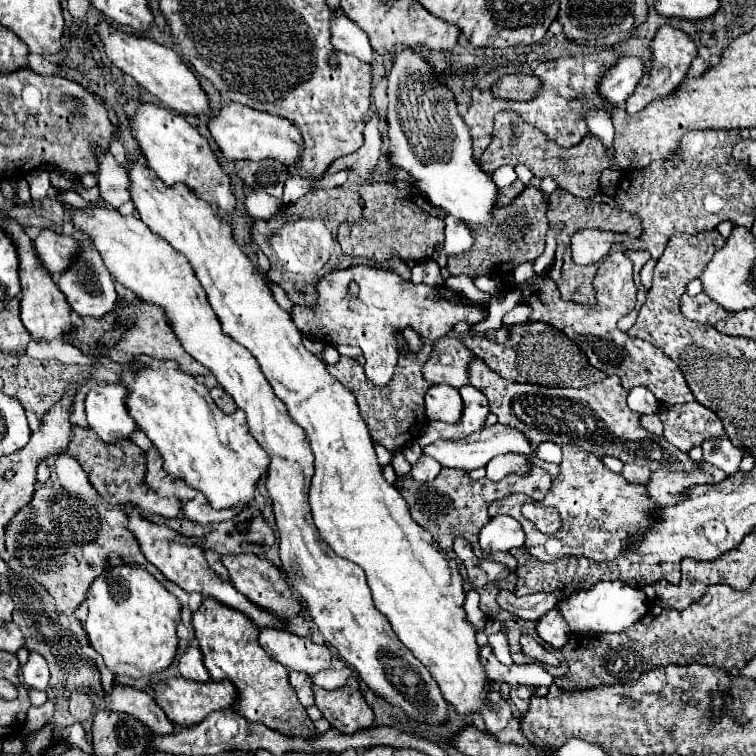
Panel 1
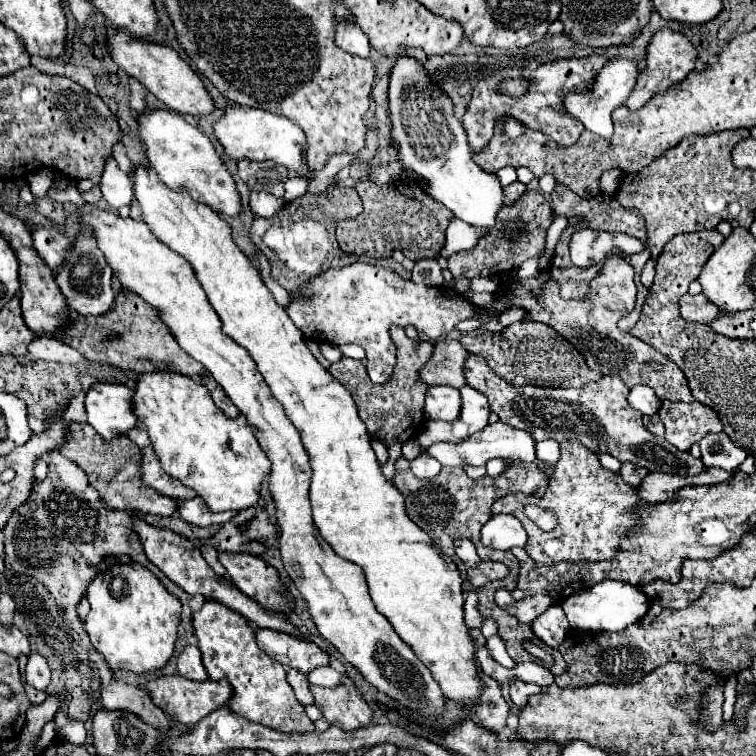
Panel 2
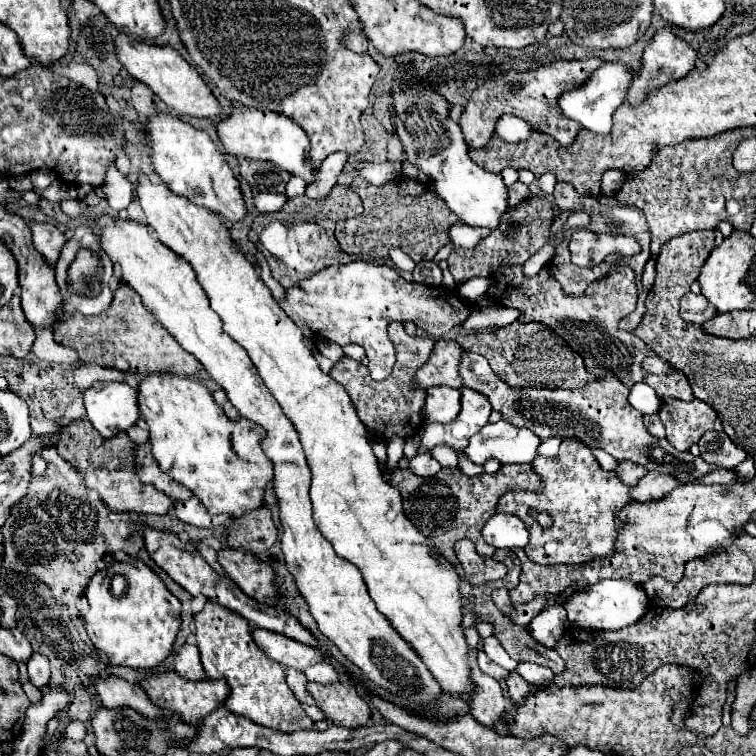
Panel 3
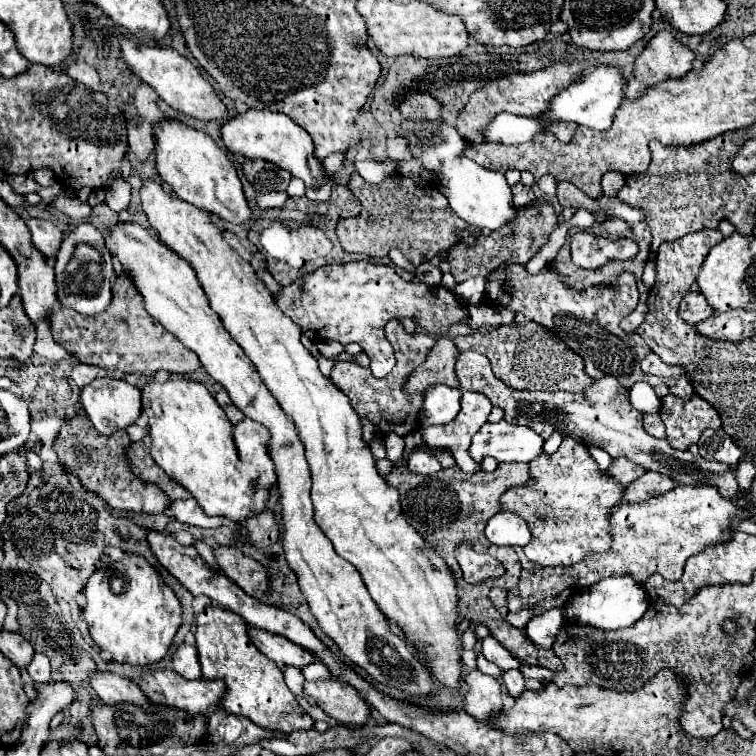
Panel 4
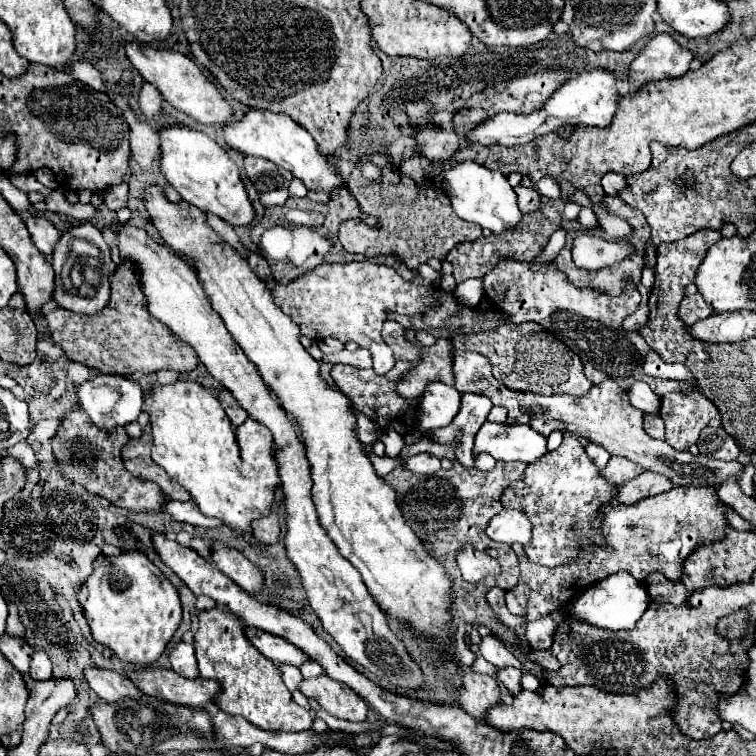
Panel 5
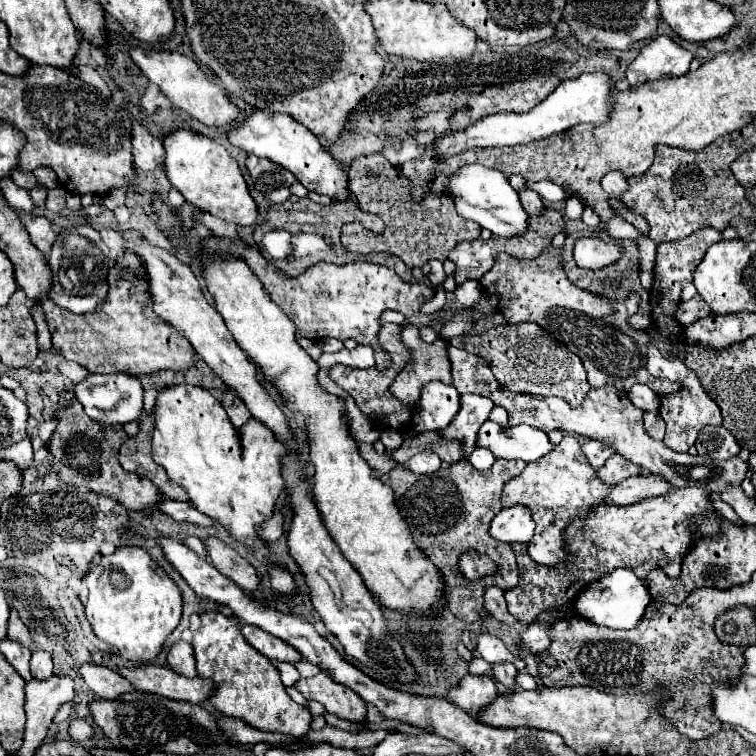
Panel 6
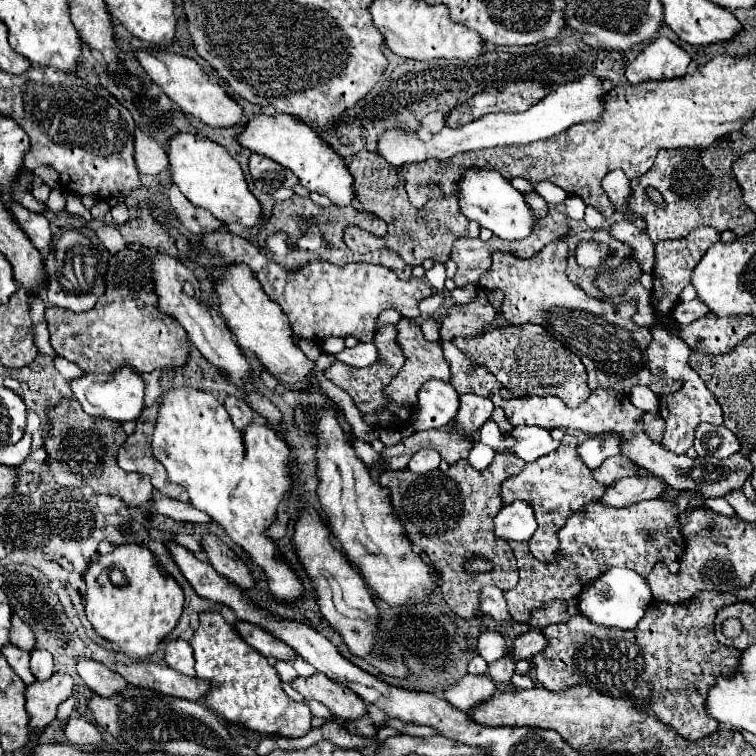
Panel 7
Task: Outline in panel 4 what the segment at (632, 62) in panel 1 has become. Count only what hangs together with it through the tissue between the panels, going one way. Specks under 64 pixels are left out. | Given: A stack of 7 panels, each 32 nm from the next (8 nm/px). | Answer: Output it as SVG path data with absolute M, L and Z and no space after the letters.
M598 66L592 72L584 74L576 84L568 86L566 90L562 90L554 100L552 100L552 108L548 110L546 118L560 118L560 120L570 120L576 122L580 126L592 128L592 130L610 130L612 126L612 116L616 112L616 108L620 106L620 102L624 100L624 92L622 86L628 80L622 74L622 68L618 66Z

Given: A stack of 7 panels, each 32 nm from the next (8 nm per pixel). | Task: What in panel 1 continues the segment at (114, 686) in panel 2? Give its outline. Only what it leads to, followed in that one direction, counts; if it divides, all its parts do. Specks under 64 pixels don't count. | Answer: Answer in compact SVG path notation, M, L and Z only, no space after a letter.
M114 686L112 696L106 696L106 704L114 712L124 712L138 722L142 722L152 732L166 736L174 732L174 724L166 718L164 710L156 704L156 700L148 692L140 692L134 688Z

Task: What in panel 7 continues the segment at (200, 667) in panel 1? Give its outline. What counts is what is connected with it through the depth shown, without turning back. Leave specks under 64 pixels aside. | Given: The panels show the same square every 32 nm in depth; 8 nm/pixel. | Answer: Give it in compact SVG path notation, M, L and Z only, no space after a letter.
M180 638L166 644L166 664L186 676L196 676L192 646Z

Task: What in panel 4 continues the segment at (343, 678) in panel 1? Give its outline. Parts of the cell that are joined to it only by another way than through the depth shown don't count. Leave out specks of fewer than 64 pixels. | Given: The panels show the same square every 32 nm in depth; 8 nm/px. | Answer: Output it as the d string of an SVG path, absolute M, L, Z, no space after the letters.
M320 662L310 664L302 672L304 672L304 678L306 680L336 680L336 676L328 670L328 666L326 664L320 664Z

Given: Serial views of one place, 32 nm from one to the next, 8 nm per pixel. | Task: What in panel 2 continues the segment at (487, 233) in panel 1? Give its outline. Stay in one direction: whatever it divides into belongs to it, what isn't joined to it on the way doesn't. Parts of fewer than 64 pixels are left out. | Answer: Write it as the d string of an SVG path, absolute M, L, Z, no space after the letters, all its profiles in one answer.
M526 190L512 206L504 206L498 212L496 224L492 228L488 228L488 232L484 236L478 238L478 244L472 250L458 252L448 258L448 270L452 272L454 278L496 276L502 270L504 272L514 270L524 260L534 258L544 252L546 230L550 224L552 224L552 212L550 212L548 198L544 198L542 192L538 192L538 190Z

